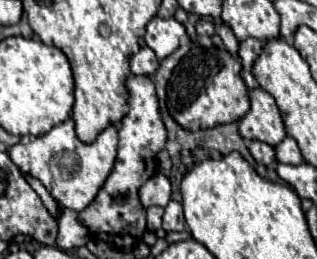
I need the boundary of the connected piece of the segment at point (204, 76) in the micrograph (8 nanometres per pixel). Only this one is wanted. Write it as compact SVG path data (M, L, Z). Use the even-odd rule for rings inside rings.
M193 46L171 74L167 86L167 108L171 116L187 130L213 128L245 116L251 108L251 100L241 76L239 58L229 54L227 48Z

